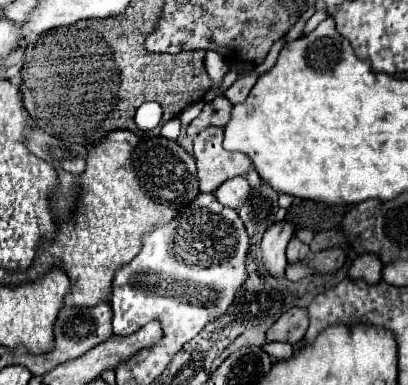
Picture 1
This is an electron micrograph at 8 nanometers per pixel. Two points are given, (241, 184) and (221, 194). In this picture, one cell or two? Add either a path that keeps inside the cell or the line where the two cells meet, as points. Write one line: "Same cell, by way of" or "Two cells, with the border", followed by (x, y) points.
Same cell, by way of (224, 191)

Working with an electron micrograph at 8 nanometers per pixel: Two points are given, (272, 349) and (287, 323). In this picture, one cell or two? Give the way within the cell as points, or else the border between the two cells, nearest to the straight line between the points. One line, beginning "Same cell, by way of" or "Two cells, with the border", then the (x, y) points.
Two cells, with the border (267, 343), (288, 343), (289, 345), (292, 345), (296, 350)

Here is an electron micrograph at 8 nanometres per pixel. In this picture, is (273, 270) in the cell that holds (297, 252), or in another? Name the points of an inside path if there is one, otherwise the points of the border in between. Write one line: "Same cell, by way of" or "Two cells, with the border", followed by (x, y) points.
Two cells, with the border (287, 265), (286, 250), (288, 244), (290, 243), (290, 240), (295, 235)

